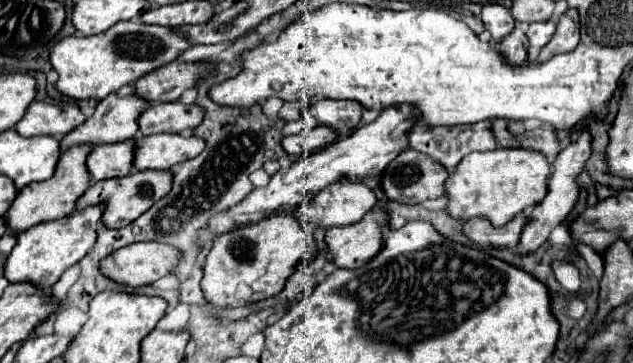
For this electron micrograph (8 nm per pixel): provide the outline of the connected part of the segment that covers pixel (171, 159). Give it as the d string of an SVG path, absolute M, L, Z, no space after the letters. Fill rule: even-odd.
M154 134L154 136L136 136L134 148L134 168L136 170L168 170L174 164L196 158L200 150L204 150L204 140L196 136L180 136L180 134Z

